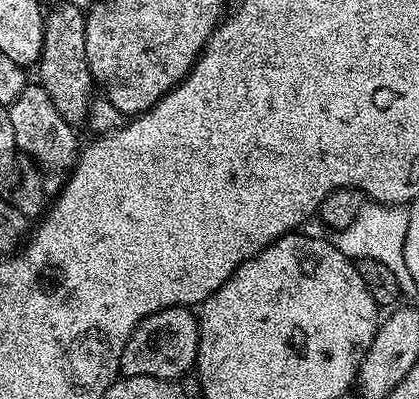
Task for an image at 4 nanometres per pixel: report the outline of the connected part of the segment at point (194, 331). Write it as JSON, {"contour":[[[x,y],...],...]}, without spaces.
{"contour":[[[187,307],[162,309],[146,317],[132,331],[122,349],[118,368],[121,376],[158,377],[159,379],[179,380],[198,363],[196,350],[200,340],[200,324],[197,316]]]}

